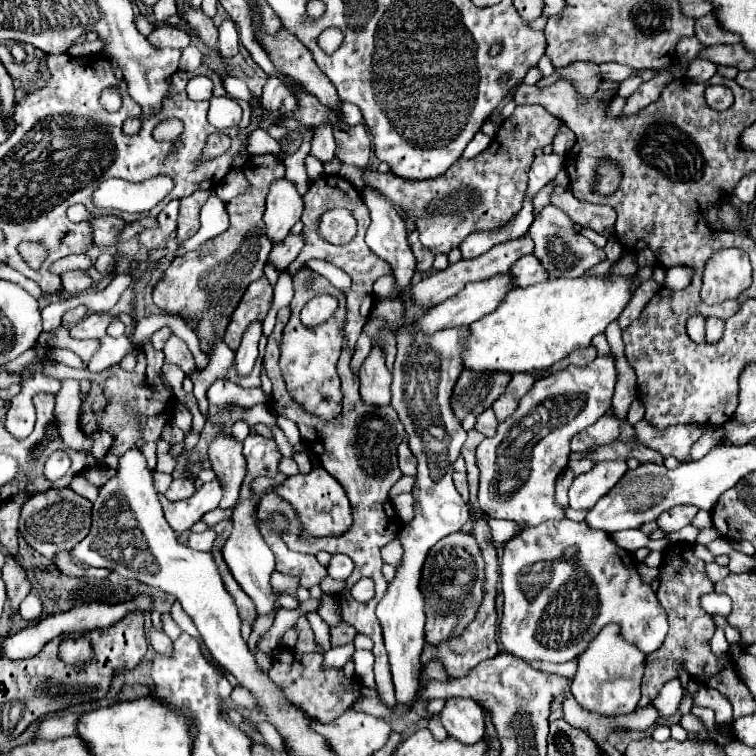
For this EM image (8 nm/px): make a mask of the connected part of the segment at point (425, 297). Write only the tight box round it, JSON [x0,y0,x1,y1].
[412,235,534,307]

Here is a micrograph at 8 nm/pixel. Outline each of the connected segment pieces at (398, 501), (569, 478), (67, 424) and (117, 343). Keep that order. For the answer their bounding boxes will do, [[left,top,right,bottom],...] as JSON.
[[392,493,414,523],[556,469,574,509],[56,379,88,449],[90,335,138,373]]

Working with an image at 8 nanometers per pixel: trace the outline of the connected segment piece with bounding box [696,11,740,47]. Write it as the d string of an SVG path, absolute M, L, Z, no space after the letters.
M716 11L696 19L696 37L700 39L702 45L718 45L718 43L738 43L740 37L734 33L724 33L720 29L720 21L716 21Z

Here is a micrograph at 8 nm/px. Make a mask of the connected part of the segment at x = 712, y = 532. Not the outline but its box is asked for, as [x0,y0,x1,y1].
[696,525,720,545]

